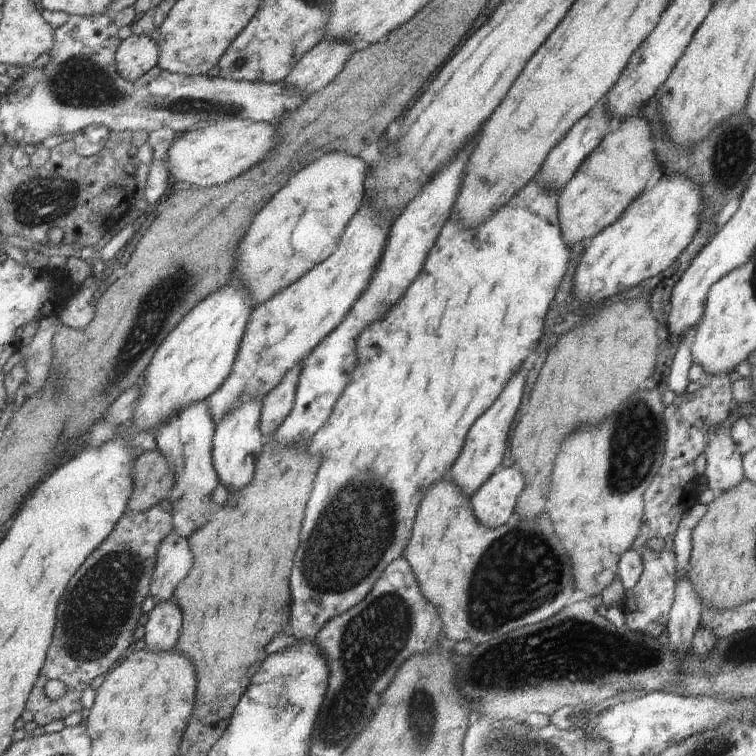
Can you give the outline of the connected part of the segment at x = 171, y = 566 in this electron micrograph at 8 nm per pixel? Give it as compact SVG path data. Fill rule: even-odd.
M172 531L159 546L156 573L150 595L156 605L169 602L174 597L181 582L189 576L193 568L193 549L188 538Z

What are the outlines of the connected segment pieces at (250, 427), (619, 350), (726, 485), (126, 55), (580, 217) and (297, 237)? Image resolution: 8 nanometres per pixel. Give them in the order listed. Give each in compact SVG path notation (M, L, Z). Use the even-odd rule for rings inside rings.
M249 396L237 410L221 418L221 422L216 424L216 434L213 445L213 460L220 482L225 488L245 488L247 484L253 482L256 474L257 461L264 453L266 438L264 431L261 430L261 410L264 400Z
M643 298L611 301L581 326L559 336L549 350L537 386L529 398L531 408L518 421L510 439L515 466L527 480L517 502L517 515L522 519L543 514L545 496L549 492L549 466L565 434L581 422L601 422L623 398L635 392L641 380L652 374L659 343L655 334L657 319L654 318Z
M724 425L713 426L713 430L709 430L709 438L703 449L706 464L702 475L707 488L715 495L724 490L731 490L744 479L741 455Z
M133 34L122 41L116 58L117 72L135 82L160 64L160 47L147 34Z
M640 112L635 117L630 115L613 125L600 144L579 164L575 173L559 190L559 222L563 231L564 241L569 248L583 238L590 238L599 234L601 230L609 227L626 209L627 206L641 193L651 176L656 164L652 148L652 134L650 124Z
M332 152L300 170L257 214L241 244L230 282L240 283L253 298L253 308L263 306L321 262L336 253L349 222L365 197L367 156Z

